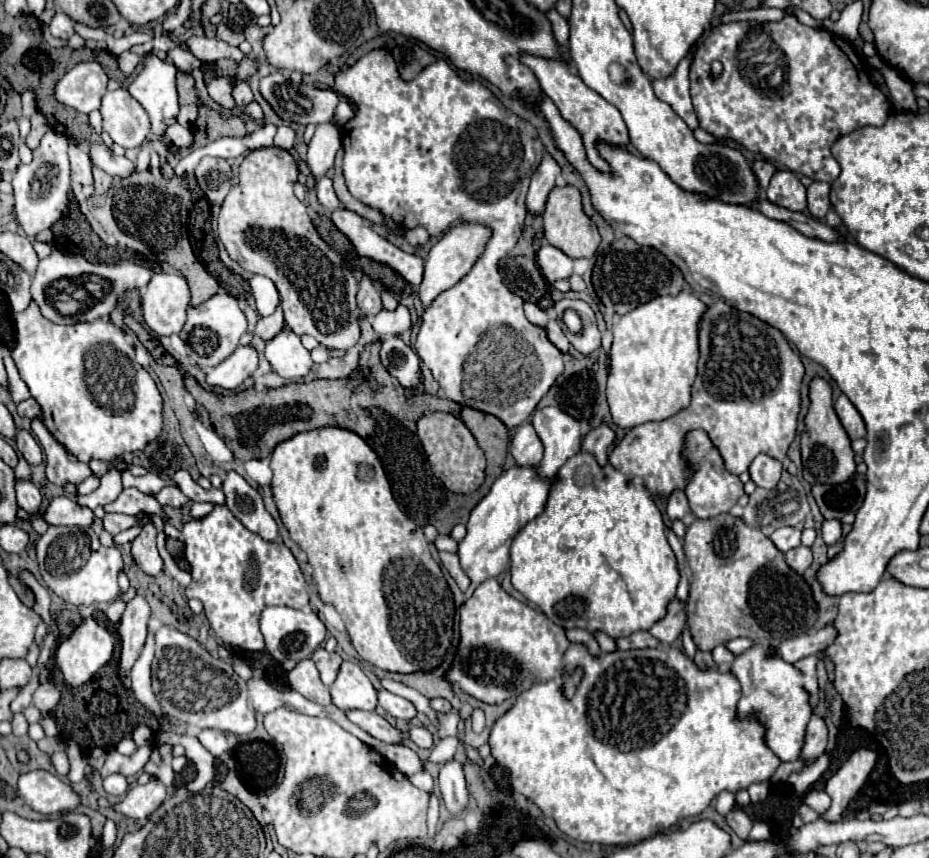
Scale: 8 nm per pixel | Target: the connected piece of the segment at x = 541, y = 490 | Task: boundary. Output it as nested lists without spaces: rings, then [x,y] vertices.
[[[516,465],[504,471],[494,481],[490,493],[472,509],[466,525],[466,537],[458,541],[460,565],[464,573],[470,577],[470,587],[465,592],[466,599],[472,596],[480,583],[484,583],[490,577],[500,577],[506,571],[510,563],[508,551],[514,537],[530,519],[542,513],[548,489],[550,489],[550,481],[540,479],[536,475],[536,469]]]

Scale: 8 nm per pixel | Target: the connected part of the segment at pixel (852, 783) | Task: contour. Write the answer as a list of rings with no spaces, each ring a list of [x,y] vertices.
[[[858,749],[850,755],[850,759],[828,779],[826,793],[832,797],[832,805],[824,813],[816,813],[806,804],[797,810],[802,815],[804,824],[824,819],[828,823],[840,823],[844,819],[846,801],[854,799],[858,789],[866,783],[872,767],[876,763],[876,753],[868,749]]]

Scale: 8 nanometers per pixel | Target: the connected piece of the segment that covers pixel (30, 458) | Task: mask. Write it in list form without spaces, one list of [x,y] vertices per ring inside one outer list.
[[[18,431],[18,435],[16,435],[16,449],[22,453],[22,457],[30,465],[38,465],[42,461],[42,449],[36,443],[36,439],[30,435],[30,431]]]

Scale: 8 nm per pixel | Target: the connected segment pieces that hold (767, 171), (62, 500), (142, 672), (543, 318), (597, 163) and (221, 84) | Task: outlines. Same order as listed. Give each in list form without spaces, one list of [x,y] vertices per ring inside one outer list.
[[[756,159],[756,161],[752,163],[752,167],[754,167],[754,173],[758,175],[758,181],[760,181],[762,191],[766,191],[770,179],[772,179],[774,173],[776,173],[776,167],[774,167],[770,161],[766,161],[766,159]]]
[[[56,497],[50,501],[46,511],[42,513],[42,519],[48,525],[70,525],[70,527],[88,527],[94,521],[94,515],[88,507],[80,507],[70,497]]]
[[[148,635],[146,645],[142,649],[142,655],[140,655],[138,663],[132,667],[132,689],[136,693],[136,699],[144,707],[148,707],[156,715],[160,715],[162,713],[160,705],[156,703],[156,697],[152,693],[152,687],[150,687],[150,663],[152,663],[152,657],[154,657],[154,637]]]
[[[524,303],[524,313],[526,313],[526,317],[528,317],[528,321],[530,323],[534,323],[534,325],[540,325],[540,327],[546,327],[546,323],[550,321],[550,315],[548,315],[548,311],[542,311],[542,309],[538,309],[534,303]]]
[[[522,55],[520,59],[524,65],[528,65],[534,71],[534,75],[538,77],[538,81],[542,85],[542,91],[554,101],[562,119],[568,121],[580,133],[584,149],[586,149],[586,157],[592,163],[592,167],[598,169],[600,173],[614,175],[608,161],[600,157],[598,147],[602,143],[606,143],[610,147],[626,147],[630,143],[630,135],[628,135],[628,129],[626,129],[626,123],[624,123],[620,111],[614,105],[610,105],[608,101],[604,101],[596,91],[592,91],[576,73],[572,73],[568,69],[568,65],[558,63],[558,61],[546,61],[546,59],[540,59],[534,55]]]
[[[222,75],[222,77],[214,77],[208,79],[204,77],[208,83],[208,93],[212,95],[212,99],[222,107],[222,109],[232,109],[234,107],[234,99],[232,99],[232,87],[234,87],[234,77],[232,75]]]

